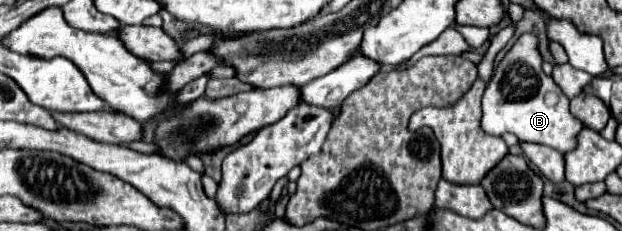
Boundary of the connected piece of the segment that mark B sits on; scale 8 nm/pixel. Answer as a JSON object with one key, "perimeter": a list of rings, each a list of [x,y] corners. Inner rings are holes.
{"perimeter":[[[531,33],[519,37],[487,85],[483,95],[481,127],[489,135],[503,135],[509,131],[517,135],[521,143],[539,143],[561,153],[577,147],[577,133],[583,129],[583,125],[571,115],[569,99],[563,95],[563,91],[551,77],[543,73],[537,39]]]}

